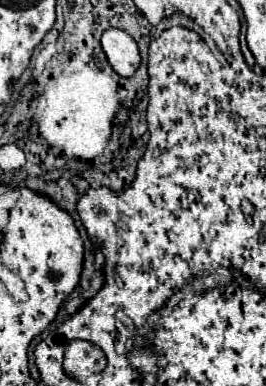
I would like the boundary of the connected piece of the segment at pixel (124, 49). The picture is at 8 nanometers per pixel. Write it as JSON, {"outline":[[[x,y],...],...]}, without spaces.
{"outline":[[[107,29],[101,37],[101,49],[113,71],[121,77],[131,77],[141,63],[137,43],[121,29]]]}

